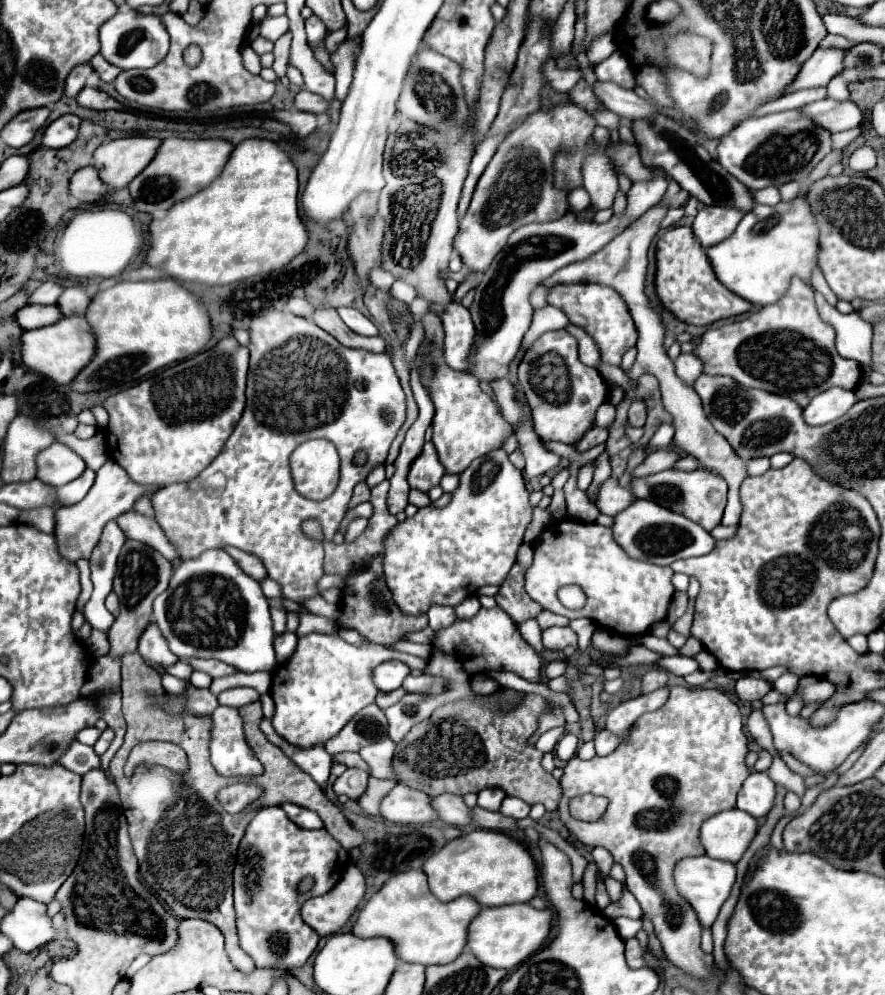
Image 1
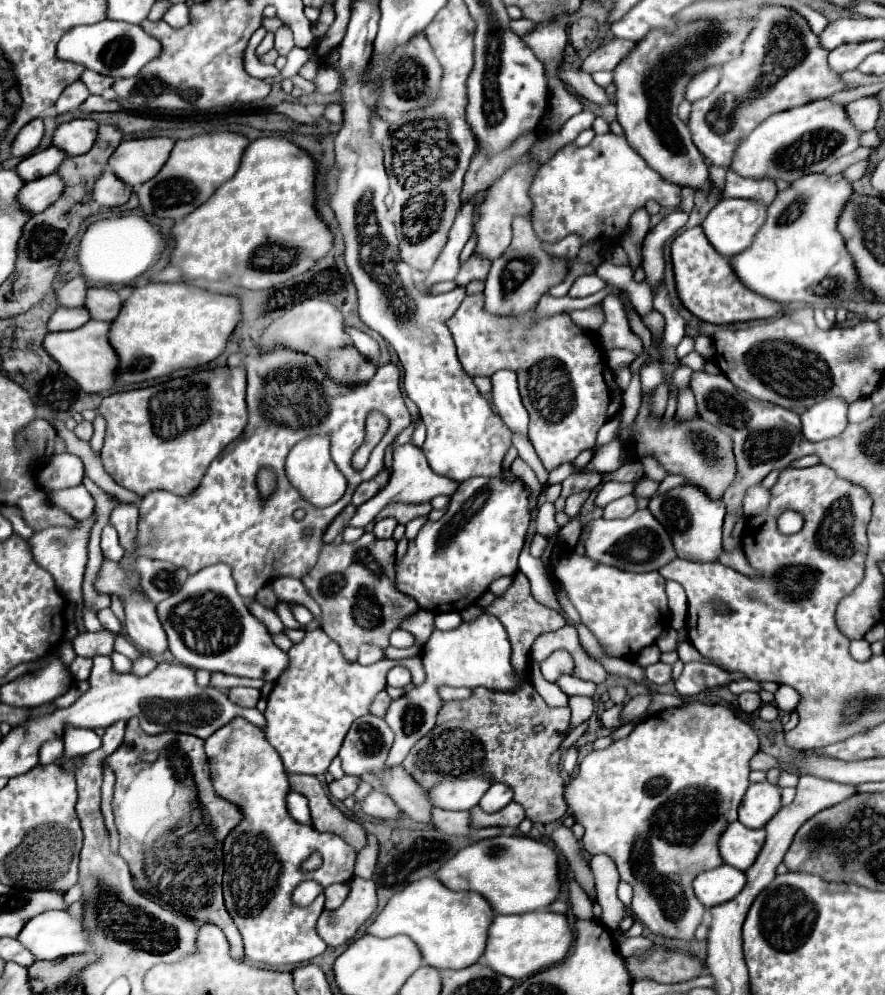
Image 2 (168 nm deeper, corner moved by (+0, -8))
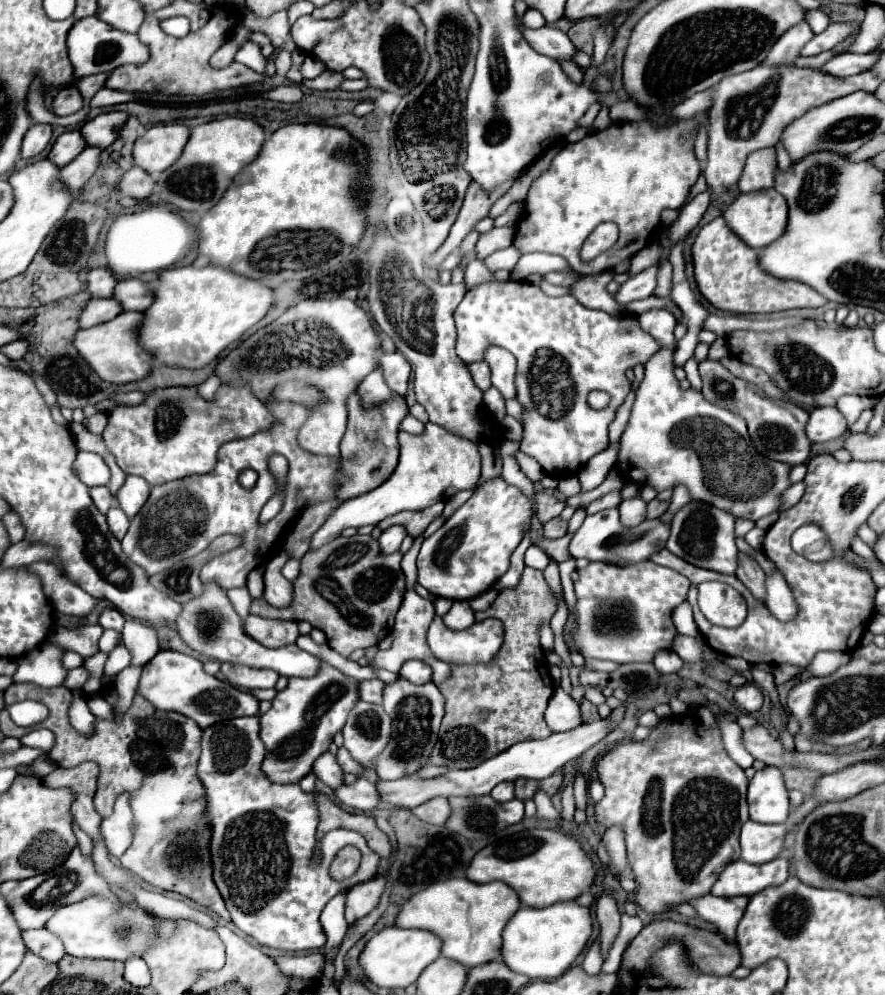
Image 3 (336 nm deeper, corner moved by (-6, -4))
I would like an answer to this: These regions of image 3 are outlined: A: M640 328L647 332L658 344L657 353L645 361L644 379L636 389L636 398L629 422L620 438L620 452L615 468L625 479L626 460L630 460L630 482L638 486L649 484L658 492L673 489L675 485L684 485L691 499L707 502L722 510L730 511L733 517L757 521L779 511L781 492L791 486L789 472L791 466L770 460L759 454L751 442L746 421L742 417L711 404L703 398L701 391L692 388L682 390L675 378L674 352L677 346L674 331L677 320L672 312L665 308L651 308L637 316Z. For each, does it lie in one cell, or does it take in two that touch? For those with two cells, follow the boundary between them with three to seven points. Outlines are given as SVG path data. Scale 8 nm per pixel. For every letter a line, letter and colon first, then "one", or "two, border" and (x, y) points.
A: one

